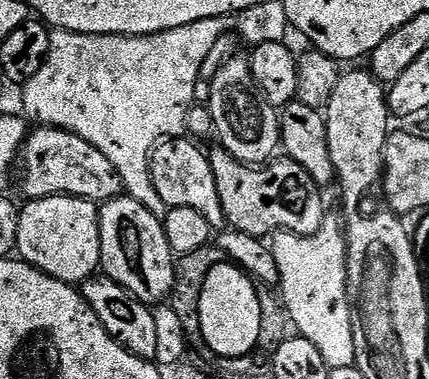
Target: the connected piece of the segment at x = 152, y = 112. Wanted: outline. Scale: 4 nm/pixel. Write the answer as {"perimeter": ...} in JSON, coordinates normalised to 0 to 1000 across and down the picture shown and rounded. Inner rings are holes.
{"perimeter":[[[515,42],[476,47],[466,58],[448,58],[438,69],[420,69],[410,79],[382,79],[373,90],[354,90],[352,95],[226,95],[224,90],[186,90],[184,84],[147,84],[142,79],[119,82],[112,142],[103,153],[93,185],[84,185],[84,195],[75,195],[75,206],[63,222],[49,224],[54,285],[49,293],[72,319],[77,319],[75,314],[89,317],[79,322],[91,330],[147,338],[154,348],[196,364],[196,375],[224,385],[224,396],[233,396],[233,406],[242,406],[242,417],[252,417],[252,427],[261,427],[261,438],[270,438],[270,449],[284,472],[291,515],[303,517],[317,533],[326,533],[354,567],[371,575],[385,573],[392,557],[387,538],[373,522],[373,512],[364,512],[364,491],[354,491],[350,412],[359,404],[366,380],[378,377],[389,364],[422,361],[436,346],[434,317],[441,311],[443,288],[457,274],[452,240],[462,232],[462,198],[469,195],[471,177],[478,174],[480,156],[490,148],[490,135],[506,121],[508,103],[524,90],[527,61],[529,55]]]}

